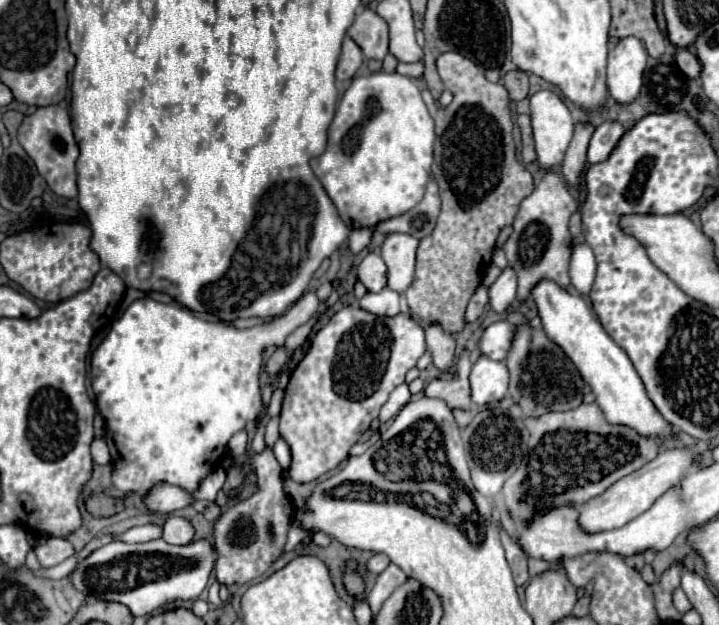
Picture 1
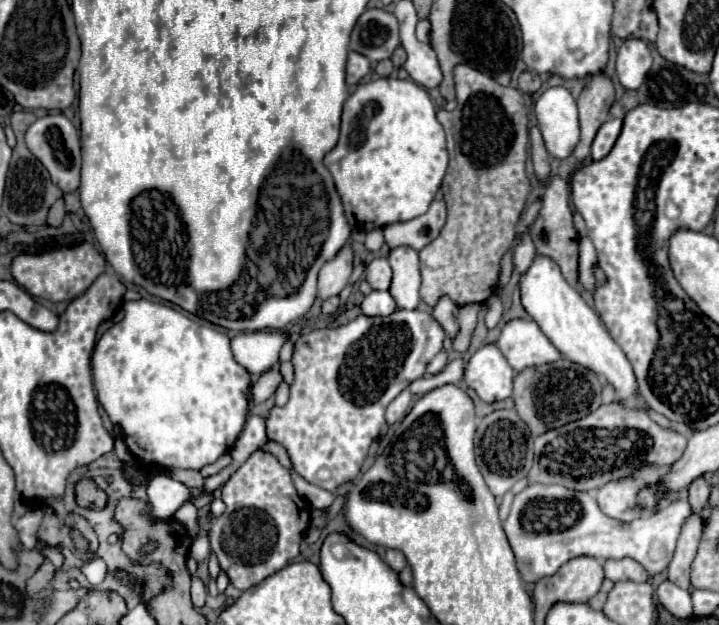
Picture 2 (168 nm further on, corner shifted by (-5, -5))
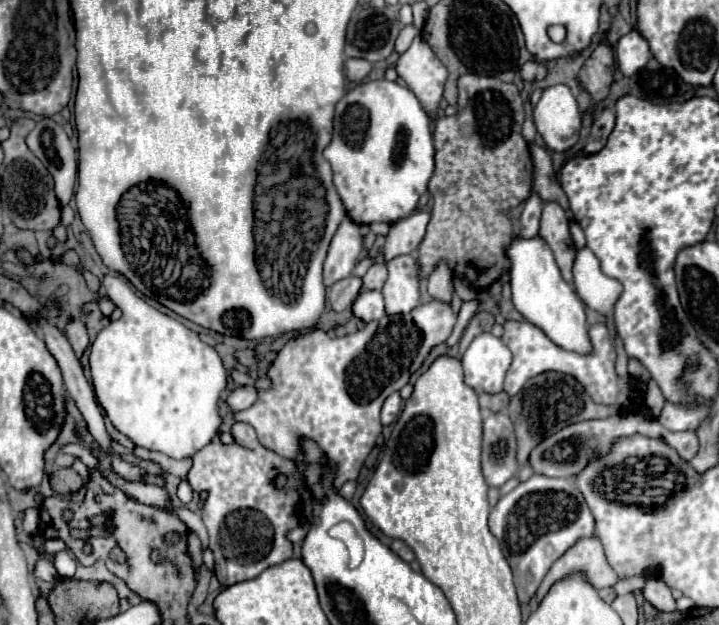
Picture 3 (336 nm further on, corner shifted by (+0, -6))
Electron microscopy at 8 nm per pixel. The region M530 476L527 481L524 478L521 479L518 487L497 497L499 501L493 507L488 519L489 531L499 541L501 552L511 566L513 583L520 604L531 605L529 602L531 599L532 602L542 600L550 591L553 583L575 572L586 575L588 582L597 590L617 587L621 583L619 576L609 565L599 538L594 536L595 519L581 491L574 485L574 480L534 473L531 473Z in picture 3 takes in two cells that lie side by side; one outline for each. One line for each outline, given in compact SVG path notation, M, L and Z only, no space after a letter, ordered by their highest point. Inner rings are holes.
M534 473L530 476L527 481L521 479L518 487L497 497L499 501L493 507L488 519L489 531L499 541L501 552L511 566L513 583L521 605L531 605L529 602L531 599L532 602L535 601L538 587L541 586L549 568L569 547L572 547L577 540L594 536L595 533L595 519L581 491L574 485L574 480Z
M597 536L583 537L569 547L549 568L541 586L536 592L535 601L540 601L550 591L553 583L567 575L580 572L586 575L588 582L597 590L605 587L617 587L621 581L609 565L604 547Z

